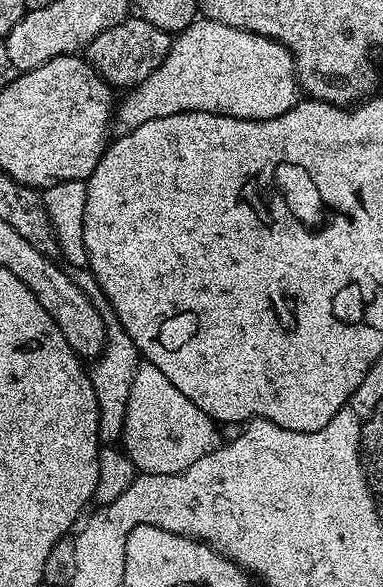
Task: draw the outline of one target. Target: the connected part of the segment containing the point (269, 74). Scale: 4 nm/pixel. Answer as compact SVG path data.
M199 18L174 37L165 62L161 62L145 82L136 84L124 96L127 97L118 101L113 117L114 127L119 128L120 133L137 130L137 126L145 126L145 122L153 122L153 118L169 118L169 114L177 114L175 108L182 112L219 113L242 120L265 121L287 113L298 103L299 87L295 60L283 44L216 20Z

